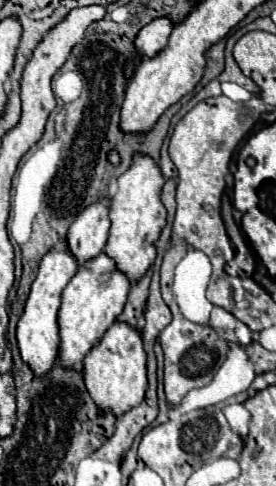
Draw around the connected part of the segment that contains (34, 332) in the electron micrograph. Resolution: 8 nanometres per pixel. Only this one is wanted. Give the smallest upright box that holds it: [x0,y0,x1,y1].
[16,241,78,375]

